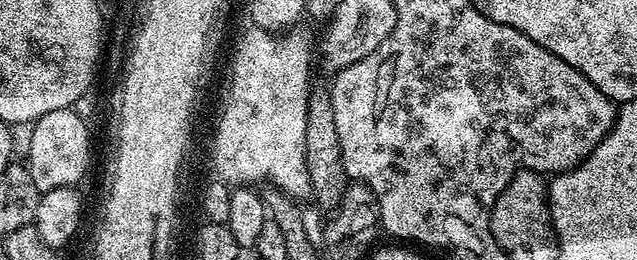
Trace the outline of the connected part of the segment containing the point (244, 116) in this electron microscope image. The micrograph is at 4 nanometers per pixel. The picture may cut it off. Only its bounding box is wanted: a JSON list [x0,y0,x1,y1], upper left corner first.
[212,30,312,199]

